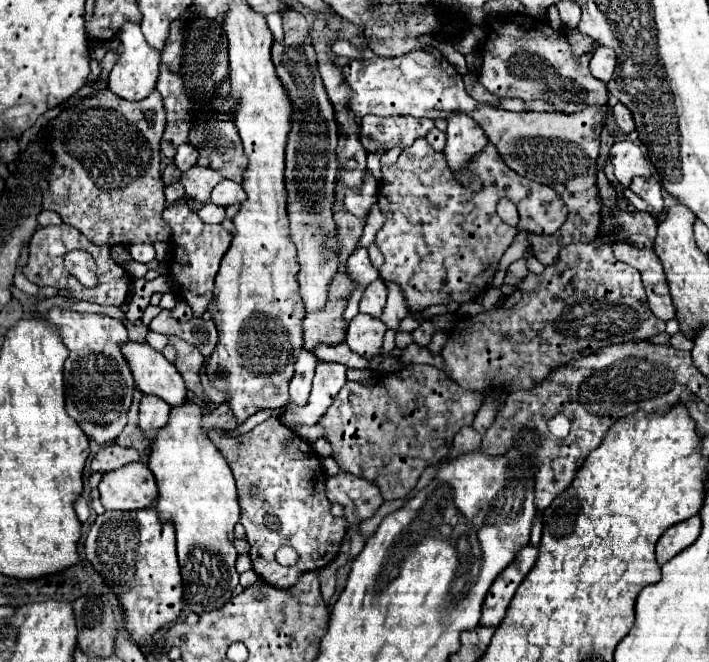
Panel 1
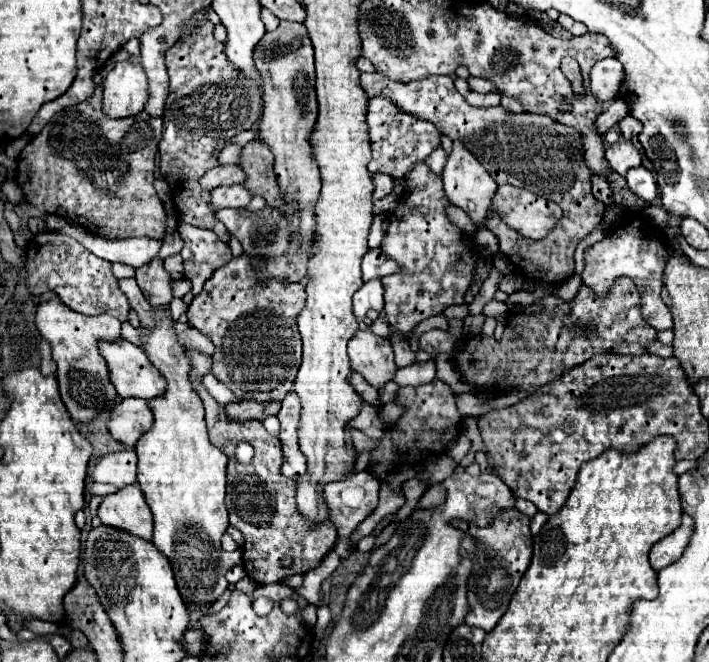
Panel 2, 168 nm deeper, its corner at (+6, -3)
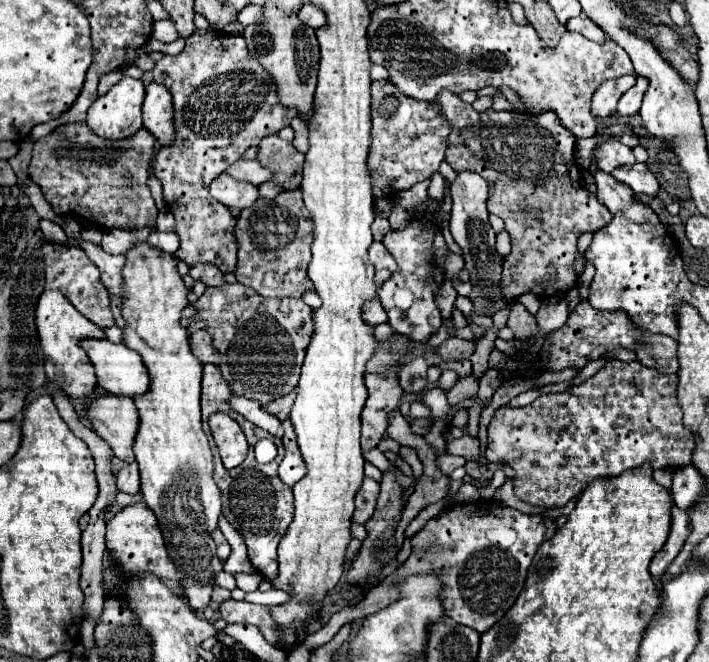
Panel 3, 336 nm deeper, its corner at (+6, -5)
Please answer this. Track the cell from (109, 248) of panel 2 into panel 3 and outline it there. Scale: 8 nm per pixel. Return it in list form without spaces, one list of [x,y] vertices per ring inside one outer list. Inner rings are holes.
[[[154,230],[148,236],[146,242],[148,242],[148,246],[158,248],[158,250],[168,252],[168,254],[174,254],[178,250],[178,236],[174,232],[158,232],[158,230]]]

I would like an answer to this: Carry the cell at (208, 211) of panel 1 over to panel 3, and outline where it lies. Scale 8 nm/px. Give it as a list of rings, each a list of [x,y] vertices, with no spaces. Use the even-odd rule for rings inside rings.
[[[298,190],[280,192],[274,200],[258,198],[250,208],[240,212],[234,236],[238,240],[238,266],[234,274],[240,284],[254,288],[260,296],[266,298],[300,298],[304,290],[312,288],[310,278],[306,274],[306,266],[310,262],[310,214],[306,212],[306,206],[302,204],[302,196]]]

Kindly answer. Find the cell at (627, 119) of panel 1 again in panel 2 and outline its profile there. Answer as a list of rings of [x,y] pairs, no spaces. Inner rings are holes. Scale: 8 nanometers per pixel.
[[[626,116],[618,126],[620,126],[620,132],[626,140],[632,140],[634,136],[638,136],[642,132],[642,124],[632,116]]]

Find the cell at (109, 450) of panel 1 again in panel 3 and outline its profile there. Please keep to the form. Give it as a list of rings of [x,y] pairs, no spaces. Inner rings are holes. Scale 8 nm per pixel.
[[[126,464],[118,474],[116,474],[116,486],[118,490],[126,494],[136,494],[140,492],[140,476],[138,476],[138,464]]]

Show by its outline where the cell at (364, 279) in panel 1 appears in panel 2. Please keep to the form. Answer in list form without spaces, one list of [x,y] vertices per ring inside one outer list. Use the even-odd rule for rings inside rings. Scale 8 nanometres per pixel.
[[[382,248],[368,250],[368,254],[362,260],[364,282],[368,282],[372,278],[382,278],[382,276],[388,276],[388,274],[396,274],[398,270],[400,270],[400,266],[394,260],[388,260],[386,254],[382,252]]]

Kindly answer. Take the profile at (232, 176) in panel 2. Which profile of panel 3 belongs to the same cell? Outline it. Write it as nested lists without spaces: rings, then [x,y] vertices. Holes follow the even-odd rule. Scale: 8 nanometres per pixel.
[[[238,160],[226,168],[226,174],[236,180],[246,180],[250,184],[264,184],[270,180],[270,172],[258,164],[258,160]]]

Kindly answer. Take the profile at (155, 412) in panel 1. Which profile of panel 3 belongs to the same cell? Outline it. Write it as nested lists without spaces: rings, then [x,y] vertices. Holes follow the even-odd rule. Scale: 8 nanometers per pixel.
[[[100,396],[92,400],[88,418],[100,438],[104,438],[114,454],[124,462],[134,462],[132,444],[140,426],[140,414],[132,398]]]

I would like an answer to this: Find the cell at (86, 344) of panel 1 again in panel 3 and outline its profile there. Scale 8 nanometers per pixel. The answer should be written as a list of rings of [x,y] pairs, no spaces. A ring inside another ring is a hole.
[[[46,290],[36,306],[36,328],[40,336],[40,344],[44,350],[44,371],[49,381],[60,384],[60,388],[72,398],[90,398],[94,396],[94,390],[98,386],[96,372],[86,356],[80,342],[84,338],[106,338],[104,328],[98,328],[94,322],[84,318],[62,292]]]

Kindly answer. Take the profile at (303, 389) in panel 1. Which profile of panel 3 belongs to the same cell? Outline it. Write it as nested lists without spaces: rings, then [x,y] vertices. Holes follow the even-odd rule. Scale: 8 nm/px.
[[[282,420],[282,426],[284,426],[284,448],[286,448],[286,456],[284,460],[280,462],[280,468],[278,468],[278,476],[284,484],[288,486],[294,486],[304,474],[306,474],[306,464],[302,460],[302,454],[298,452],[298,444],[294,442],[294,430],[292,430],[292,424],[290,420]]]

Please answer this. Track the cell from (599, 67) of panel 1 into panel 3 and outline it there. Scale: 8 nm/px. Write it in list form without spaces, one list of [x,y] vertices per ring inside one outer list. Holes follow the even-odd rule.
[[[626,74],[626,76],[618,76],[618,78],[610,78],[610,80],[602,82],[602,86],[594,92],[594,98],[592,98],[594,116],[604,118],[604,116],[614,114],[620,96],[626,90],[630,90],[634,84],[636,84],[634,74]]]

